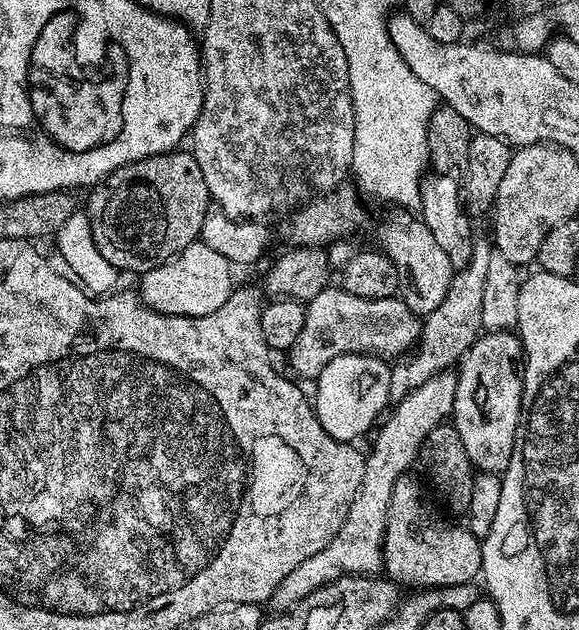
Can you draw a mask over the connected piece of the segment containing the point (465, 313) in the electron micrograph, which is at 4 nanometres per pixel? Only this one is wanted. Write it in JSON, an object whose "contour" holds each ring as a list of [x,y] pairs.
{"contour":[[[476,243],[471,253],[471,259],[464,268],[458,269],[451,277],[449,290],[438,301],[439,304],[427,320],[422,321],[419,342],[410,354],[404,354],[390,365],[389,394],[391,400],[398,402],[405,399],[421,382],[429,382],[439,372],[448,371],[458,365],[471,345],[479,339],[484,331],[481,322],[481,297],[485,291],[485,273],[489,271],[489,258],[492,249]]]}

